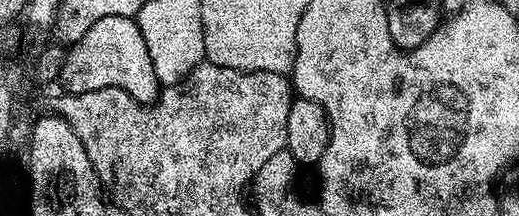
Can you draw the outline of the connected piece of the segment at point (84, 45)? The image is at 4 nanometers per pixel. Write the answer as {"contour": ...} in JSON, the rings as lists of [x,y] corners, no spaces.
{"contour":[[[105,16],[97,20],[85,36],[68,49],[58,79],[67,94],[121,88],[143,105],[151,105],[161,92],[138,21],[129,17]]]}

